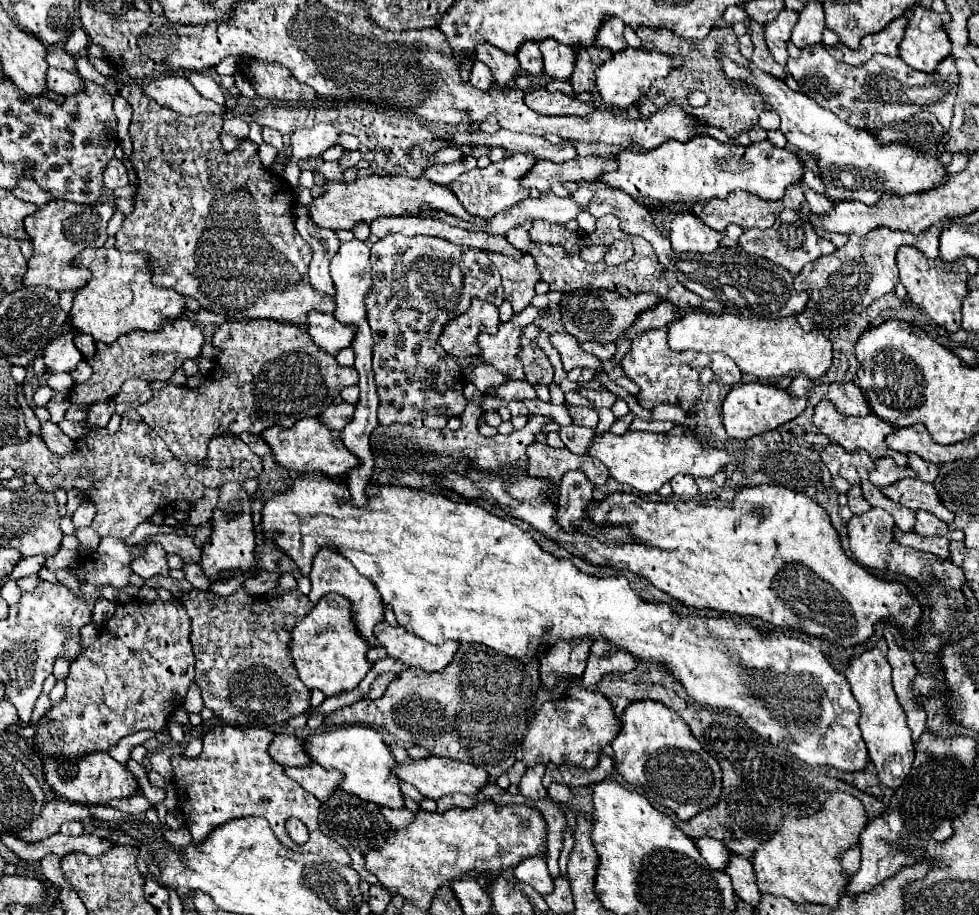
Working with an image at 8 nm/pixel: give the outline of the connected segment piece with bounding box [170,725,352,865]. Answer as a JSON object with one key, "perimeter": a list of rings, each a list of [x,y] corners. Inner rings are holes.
{"perimeter":[[[214,725],[204,735],[204,749],[196,759],[186,757],[172,757],[170,763],[174,767],[174,785],[178,791],[178,805],[182,809],[184,821],[192,833],[192,841],[200,847],[206,837],[226,821],[244,817],[244,815],[260,815],[268,819],[274,835],[288,845],[292,851],[308,851],[316,853],[324,859],[332,859],[336,863],[350,865],[352,859],[348,849],[342,847],[338,841],[332,841],[320,831],[318,813],[320,801],[304,791],[296,781],[292,781],[284,773],[284,765],[276,763],[270,753],[268,745],[274,739],[274,731],[266,727],[254,725]],[[290,817],[298,817],[306,823],[310,839],[304,845],[296,845],[290,835],[286,833],[284,823]]]}

